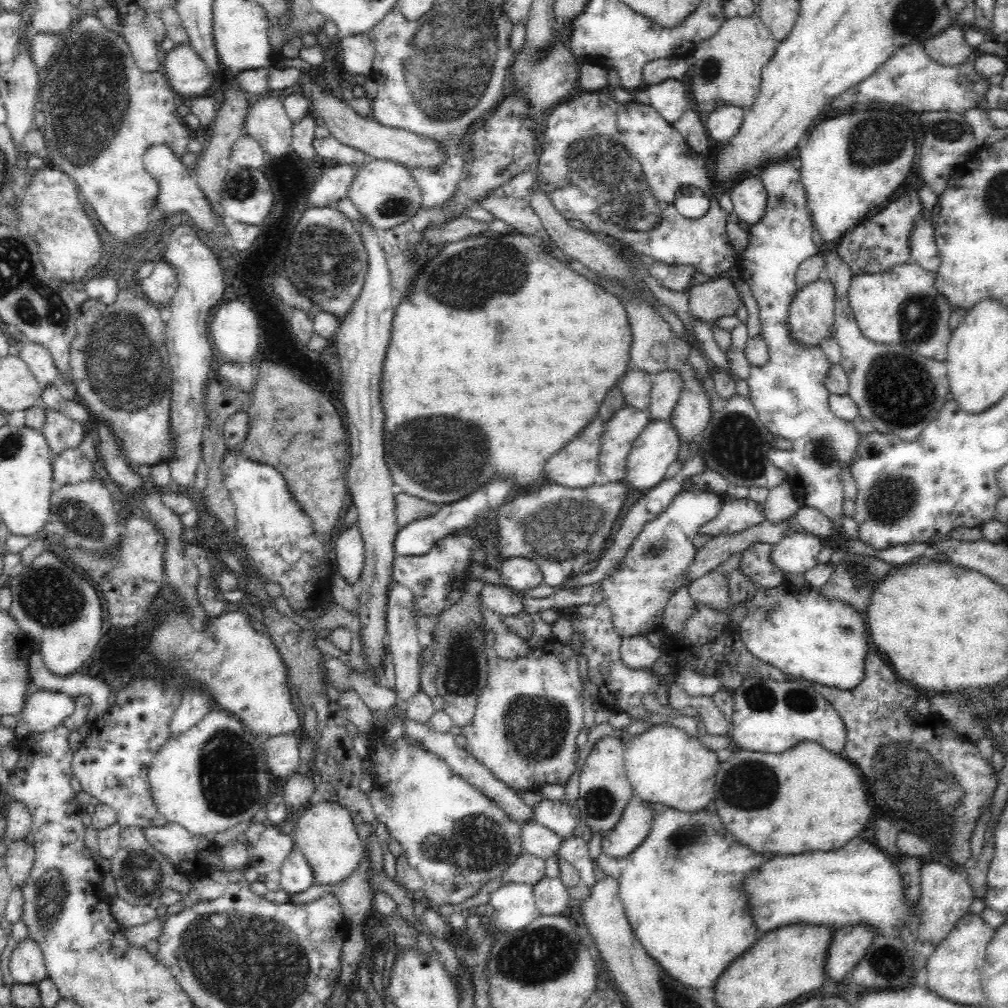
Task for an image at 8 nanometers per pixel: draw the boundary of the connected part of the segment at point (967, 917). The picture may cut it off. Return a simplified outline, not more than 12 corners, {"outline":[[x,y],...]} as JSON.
{"outline":[[962,915],[927,959],[927,988],[985,1005],[980,983],[995,929]]}

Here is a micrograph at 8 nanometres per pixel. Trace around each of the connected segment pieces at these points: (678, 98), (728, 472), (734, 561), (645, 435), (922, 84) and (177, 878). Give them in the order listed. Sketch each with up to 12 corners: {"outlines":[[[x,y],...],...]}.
{"outlines":[[[669,79],[633,94],[674,123],[688,109],[686,88]],[[734,394],[698,438],[705,468],[729,484],[787,482],[750,398]],[[740,554],[692,581],[692,600],[724,610]],[[669,419],[650,420],[633,442],[621,482],[664,484],[680,452]],[[923,43],[900,47],[833,101],[909,111],[979,108],[990,88],[970,56],[944,66]],[[121,828],[111,859],[117,895],[151,904],[191,879],[146,839]]]}

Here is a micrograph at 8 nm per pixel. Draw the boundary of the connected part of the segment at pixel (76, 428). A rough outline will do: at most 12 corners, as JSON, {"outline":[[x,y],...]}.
{"outline":[[44,407],[44,433],[53,456],[78,448],[86,426]]}

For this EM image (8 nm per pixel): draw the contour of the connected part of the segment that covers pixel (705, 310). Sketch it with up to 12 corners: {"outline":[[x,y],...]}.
{"outline":[[718,278],[690,288],[689,312],[711,326],[734,316],[734,283]]}

